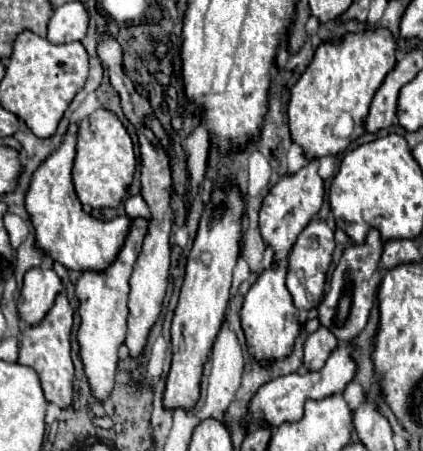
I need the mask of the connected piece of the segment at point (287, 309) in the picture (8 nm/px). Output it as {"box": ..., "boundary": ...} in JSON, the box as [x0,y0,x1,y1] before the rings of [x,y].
{"box":[241,263,299,365],"boundary":[[[271,263],[251,285],[245,295],[241,309],[241,327],[247,337],[249,351],[261,361],[261,365],[269,365],[273,359],[287,357],[293,349],[293,341],[299,335],[299,311],[293,305],[293,297],[285,285],[287,263]]]}

